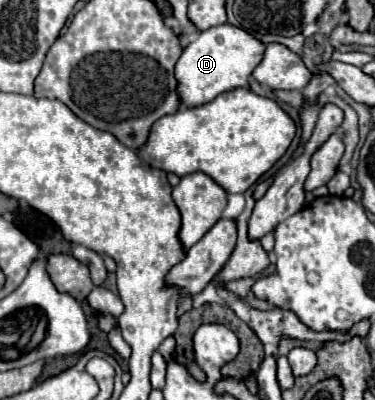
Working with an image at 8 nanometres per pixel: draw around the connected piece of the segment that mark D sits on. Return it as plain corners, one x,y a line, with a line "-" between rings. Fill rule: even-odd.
230,23
226,25
216,25
212,29
206,29
198,35
196,41
192,41
182,57
176,63
176,79
180,85
180,97
182,105
194,107
194,105
204,105
212,101
216,95
236,89
236,87
246,87
248,77
252,75
254,67
262,61
266,45
258,41
250,31
242,27
234,27

